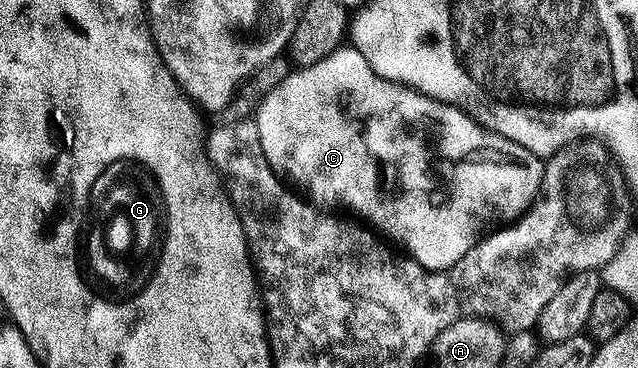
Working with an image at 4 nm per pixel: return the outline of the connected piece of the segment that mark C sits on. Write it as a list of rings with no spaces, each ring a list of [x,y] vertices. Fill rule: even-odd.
[[[352,45],[339,47],[337,51],[324,57],[324,61],[316,61],[316,65],[291,70],[283,83],[262,99],[257,108],[256,122],[264,157],[275,175],[304,193],[305,198],[319,209],[343,207],[346,211],[355,211],[359,215],[355,215],[359,220],[365,221],[375,232],[385,236],[391,244],[399,243],[406,250],[403,252],[417,261],[425,271],[449,271],[456,265],[456,261],[460,261],[460,257],[464,257],[464,253],[468,253],[468,249],[478,244],[487,228],[499,221],[513,221],[519,215],[523,215],[529,209],[530,204],[539,198],[542,189],[544,163],[539,156],[524,149],[524,145],[516,145],[516,141],[508,141],[502,135],[481,127],[477,121],[465,115],[458,107],[422,95],[419,91],[405,87],[403,83],[394,83],[390,79],[380,77],[372,69],[372,65],[368,65],[368,61]]]

